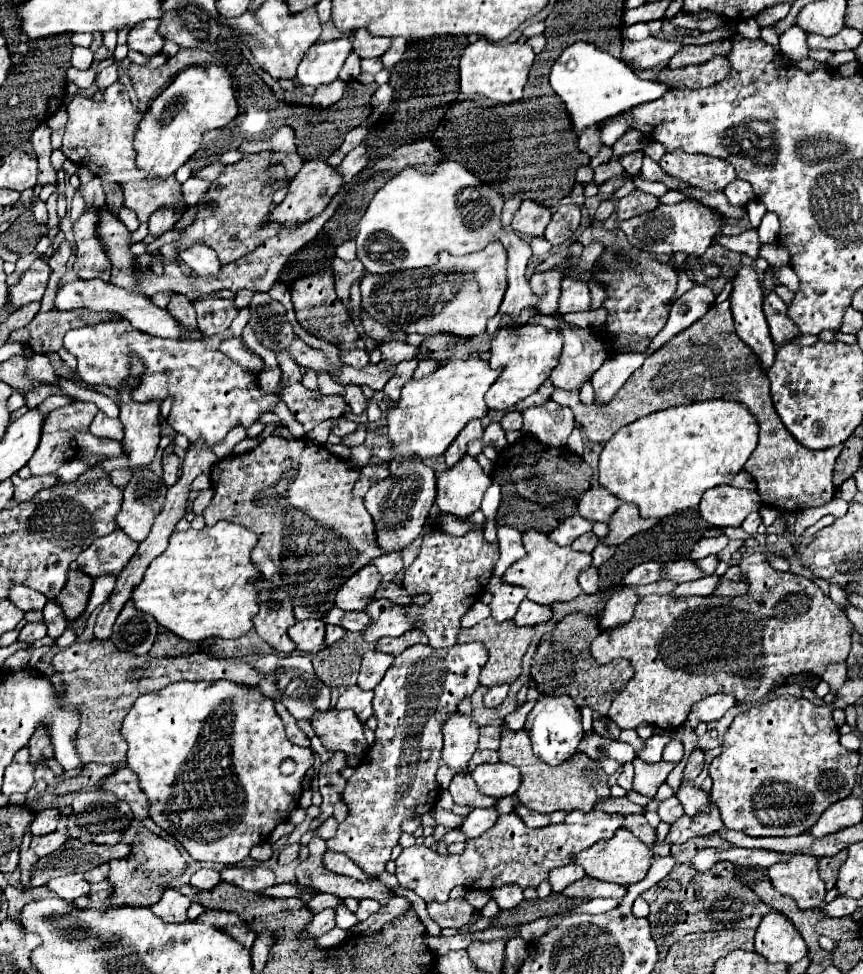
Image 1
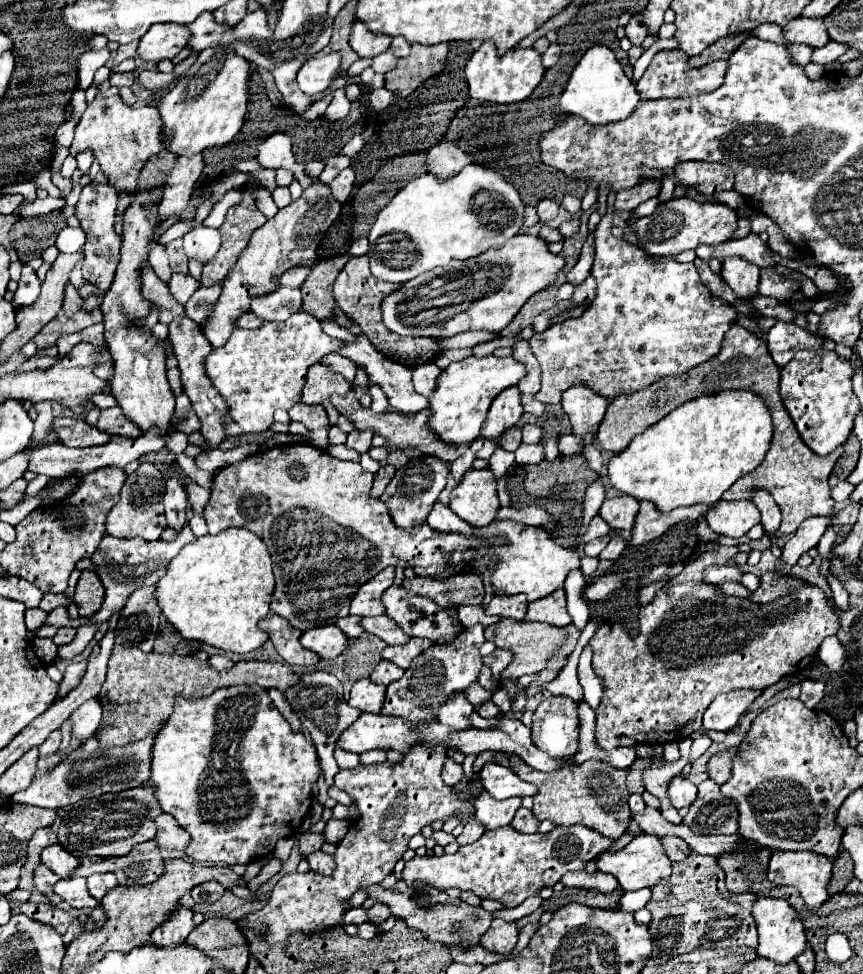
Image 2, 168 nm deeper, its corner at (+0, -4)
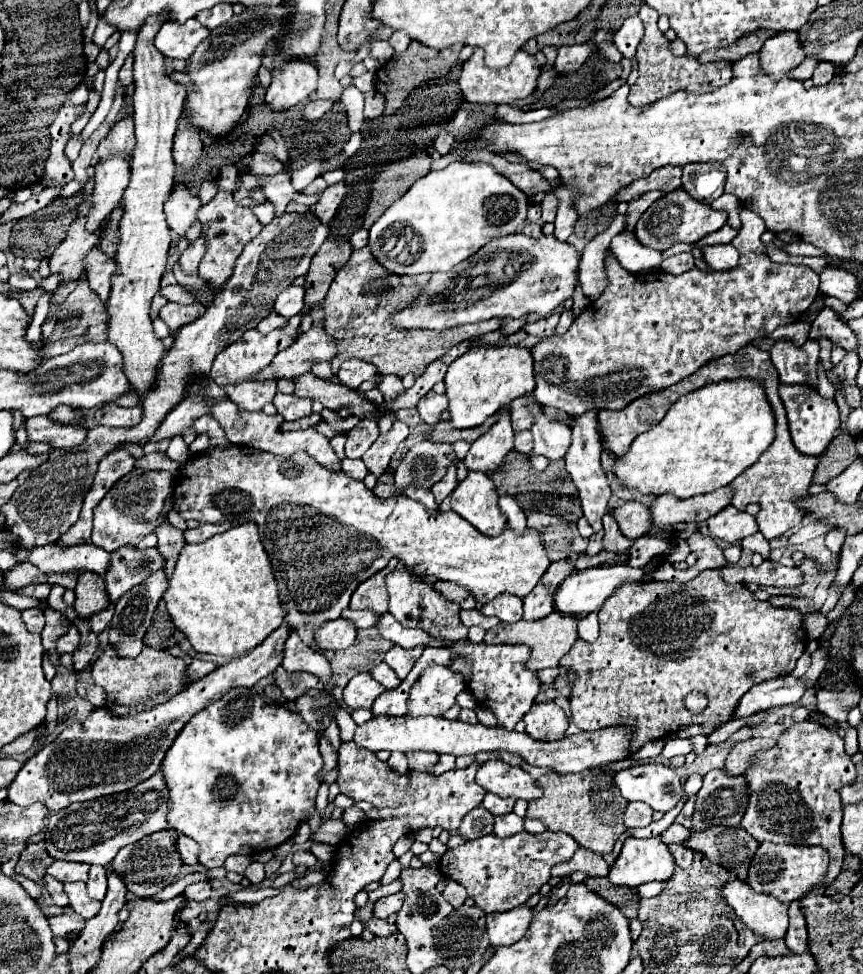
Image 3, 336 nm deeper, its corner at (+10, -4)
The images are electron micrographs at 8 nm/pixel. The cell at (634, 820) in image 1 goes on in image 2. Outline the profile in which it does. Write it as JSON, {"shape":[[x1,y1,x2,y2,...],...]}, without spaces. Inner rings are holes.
{"shape":[[662,837,662,845,664,845,666,855,672,861,682,861,682,859,686,859,690,855,690,847,680,837]]}

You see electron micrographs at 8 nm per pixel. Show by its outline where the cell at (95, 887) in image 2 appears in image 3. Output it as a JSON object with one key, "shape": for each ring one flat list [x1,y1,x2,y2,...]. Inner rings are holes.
{"shape":[[100,865,90,867,86,887,88,887,88,895,92,899,98,899,98,901,104,899,104,895,106,895,106,871,104,871,104,867,100,867]]}

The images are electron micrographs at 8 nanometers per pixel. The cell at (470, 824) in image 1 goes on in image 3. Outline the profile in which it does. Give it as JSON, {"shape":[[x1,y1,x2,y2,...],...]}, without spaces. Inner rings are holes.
{"shape":[[486,793,482,805,484,805,494,817,498,817,498,815,510,813,512,807,514,807,514,801,516,801,516,799,502,799,502,797,494,795,494,793]]}

